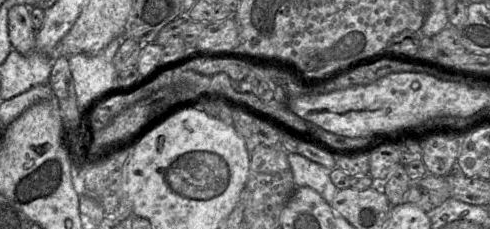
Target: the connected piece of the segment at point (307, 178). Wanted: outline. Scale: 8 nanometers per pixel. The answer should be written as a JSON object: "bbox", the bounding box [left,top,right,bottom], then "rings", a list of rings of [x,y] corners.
{"bbox":[288,153,338,204],"rings":[[[288,153],[296,187],[309,187],[315,190],[327,203],[331,204],[338,189],[330,179],[331,170],[317,164],[299,153]]]}

